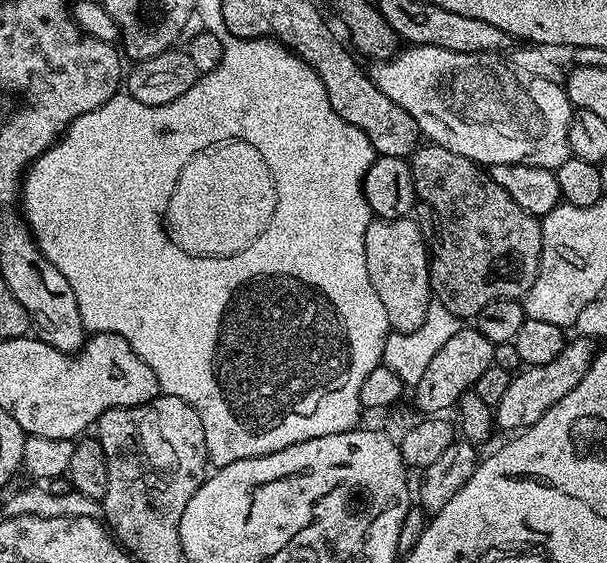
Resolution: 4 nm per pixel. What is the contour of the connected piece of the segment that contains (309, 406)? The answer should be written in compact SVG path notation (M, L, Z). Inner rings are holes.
M228 36L223 39L223 44L224 55L218 68L209 74L200 74L193 87L172 103L147 107L129 93L118 92L106 100L106 104L94 108L94 112L78 116L78 120L68 125L68 130L56 139L51 148L32 161L22 183L23 217L46 260L50 260L50 264L54 264L54 268L58 268L58 272L70 280L70 288L74 288L74 297L78 299L78 312L82 312L85 331L122 336L122 340L126 340L126 344L130 344L130 348L134 348L134 352L138 352L138 356L150 364L154 376L158 376L161 391L170 396L178 396L178 400L186 400L186 404L198 412L202 420L202 432L206 432L208 460L216 468L229 466L238 460L266 456L270 452L278 452L318 436L330 436L353 429L362 415L362 380L366 380L366 376L370 376L370 372L381 365L384 342L390 333L386 308L382 300L378 300L374 284L370 284L370 272L366 272L364 233L374 220L373 212L364 199L364 177L374 157L370 140L366 140L364 133L354 128L354 124L346 124L346 120L334 112L318 72L314 72L310 64L303 62L294 51L287 50L275 38ZM231 138L254 144L254 148L262 152L262 160L266 160L274 180L277 206L274 208L274 216L258 240L251 242L244 250L225 258L198 258L195 254L181 250L172 241L162 216L168 213L172 189L190 156L202 148L210 148L210 144Z

